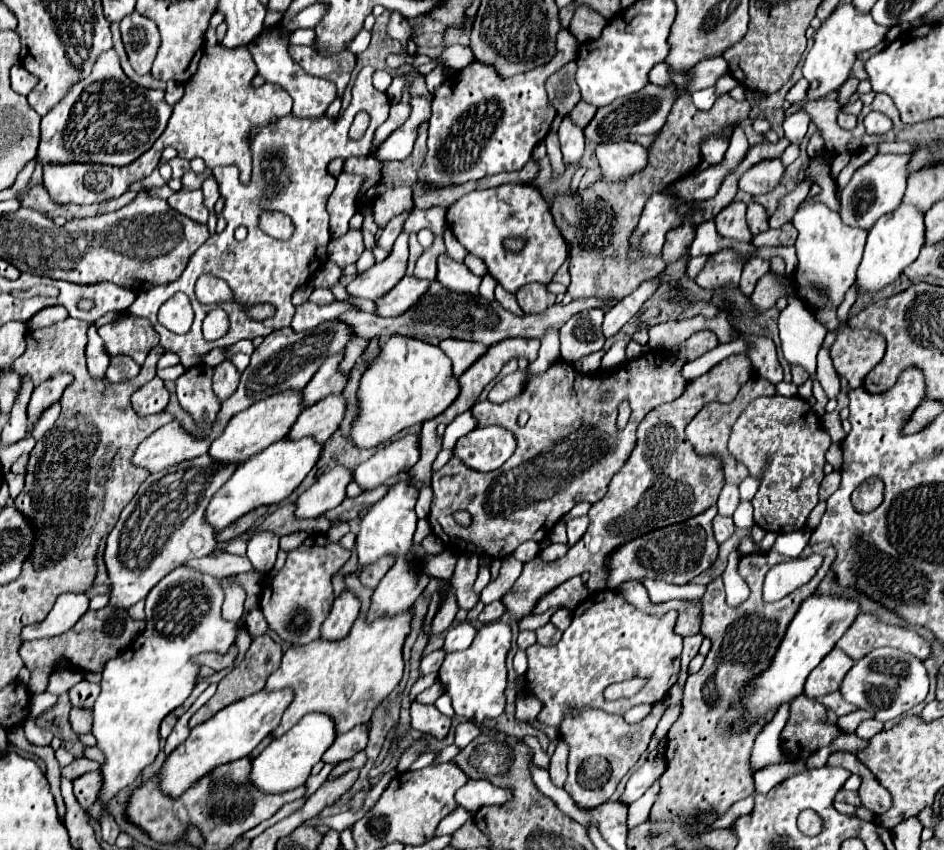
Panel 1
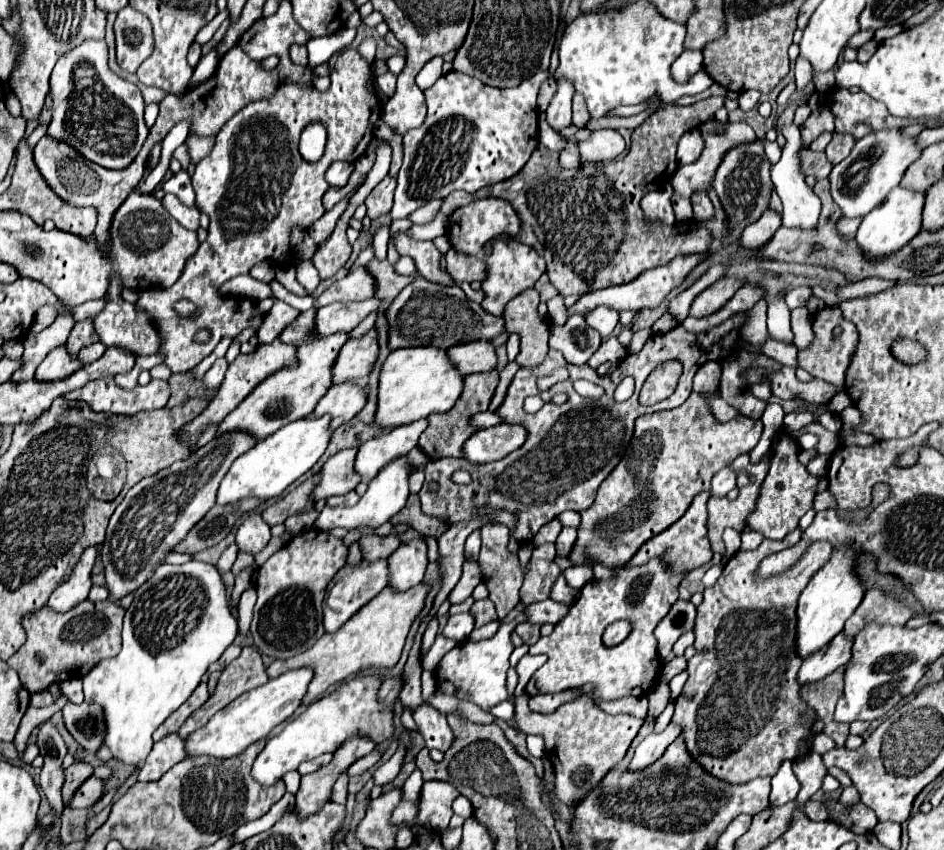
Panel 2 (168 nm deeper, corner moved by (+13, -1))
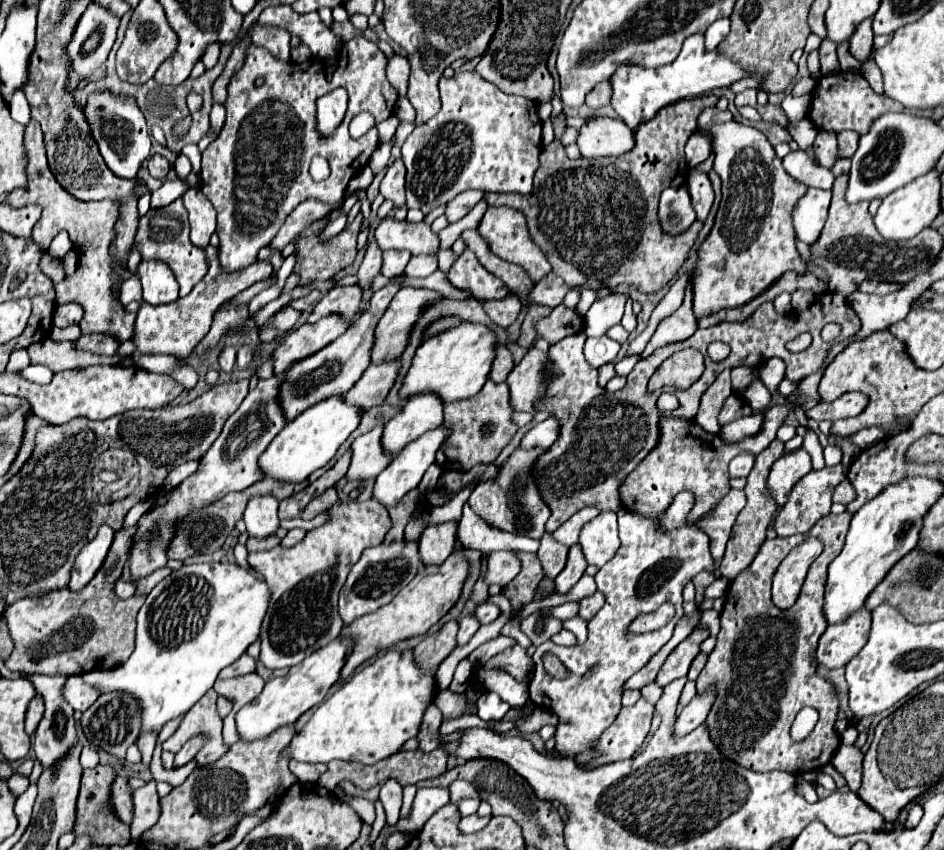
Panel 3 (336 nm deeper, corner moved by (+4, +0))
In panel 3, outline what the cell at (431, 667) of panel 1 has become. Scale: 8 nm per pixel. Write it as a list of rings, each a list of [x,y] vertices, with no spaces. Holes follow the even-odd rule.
[[[471,614],[471,616],[465,616],[465,618],[459,622],[457,646],[465,646],[465,644],[471,640],[471,636],[477,632],[477,628],[479,628],[479,622],[473,618],[473,614]]]

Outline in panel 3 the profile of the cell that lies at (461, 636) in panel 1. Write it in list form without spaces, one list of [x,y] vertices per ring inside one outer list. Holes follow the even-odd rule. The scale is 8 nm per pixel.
[[[485,602],[475,608],[475,618],[479,620],[479,624],[491,624],[497,616],[499,616],[499,608],[495,604]]]

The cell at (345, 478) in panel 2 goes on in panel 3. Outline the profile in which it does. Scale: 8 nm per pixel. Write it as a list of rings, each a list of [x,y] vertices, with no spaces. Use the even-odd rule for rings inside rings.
[[[377,426],[351,444],[351,466],[347,470],[349,482],[365,482],[367,478],[379,476],[385,466],[389,466],[391,458],[383,454],[381,432],[383,426]]]

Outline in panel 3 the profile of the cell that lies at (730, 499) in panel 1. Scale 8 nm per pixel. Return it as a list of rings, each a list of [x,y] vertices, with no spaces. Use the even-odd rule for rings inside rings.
[[[739,454],[735,456],[731,462],[729,462],[729,476],[731,478],[747,478],[747,474],[751,472],[753,468],[753,462],[755,462],[755,456],[753,454]]]

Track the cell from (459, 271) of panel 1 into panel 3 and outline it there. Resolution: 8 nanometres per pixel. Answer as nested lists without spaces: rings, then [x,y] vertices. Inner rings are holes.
[[[387,218],[377,226],[375,240],[381,250],[409,250],[413,256],[437,254],[439,250],[439,238],[425,222],[411,224],[407,220],[397,222],[393,218]]]

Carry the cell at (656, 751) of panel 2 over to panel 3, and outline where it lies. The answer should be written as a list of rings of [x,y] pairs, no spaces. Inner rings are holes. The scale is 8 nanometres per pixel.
[[[709,688],[703,696],[695,696],[685,708],[683,712],[677,716],[675,720],[675,726],[673,726],[673,738],[683,738],[685,734],[693,732],[697,726],[703,724],[703,720],[707,718],[709,714],[709,708],[713,704],[713,688]]]

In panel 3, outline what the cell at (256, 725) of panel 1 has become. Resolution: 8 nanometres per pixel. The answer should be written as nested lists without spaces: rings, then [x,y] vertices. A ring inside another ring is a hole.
[[[335,638],[327,646],[319,648],[315,654],[311,654],[309,658],[305,658],[301,664],[291,666],[289,672],[287,672],[287,676],[283,676],[283,678],[271,678],[265,684],[263,692],[237,712],[235,722],[237,722],[239,740],[241,742],[263,740],[271,732],[275,732],[277,728],[287,726],[287,724],[295,724],[295,720],[303,712],[307,712],[309,708],[317,706],[325,698],[325,694],[329,692],[329,688],[337,682],[339,672],[341,672],[343,664],[345,664],[347,654],[351,652],[351,648],[353,648],[353,642],[349,638]]]

